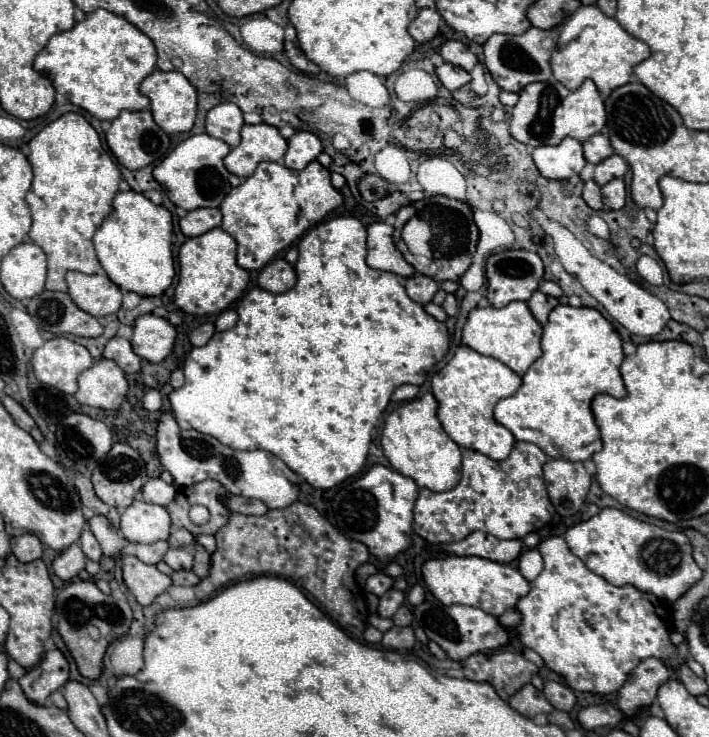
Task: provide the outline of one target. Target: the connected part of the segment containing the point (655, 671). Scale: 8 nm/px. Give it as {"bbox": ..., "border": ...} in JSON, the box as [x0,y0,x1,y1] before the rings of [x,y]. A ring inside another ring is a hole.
{"bbox":[618,659,668,717],"border":[[[660,659],[642,661],[618,691],[618,707],[626,717],[634,717],[656,699],[656,691],[668,679],[668,669]]]}

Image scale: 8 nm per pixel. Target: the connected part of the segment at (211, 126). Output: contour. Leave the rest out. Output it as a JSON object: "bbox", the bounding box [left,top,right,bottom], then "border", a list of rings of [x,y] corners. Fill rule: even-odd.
{"bbox":[206,103,242,147],"border":[[[220,103],[206,115],[206,133],[226,141],[230,147],[236,147],[240,143],[242,125],[242,111],[234,103]]]}

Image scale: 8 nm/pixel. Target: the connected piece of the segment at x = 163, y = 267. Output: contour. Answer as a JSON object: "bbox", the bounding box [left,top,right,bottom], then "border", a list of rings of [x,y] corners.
{"bbox":[94,193,174,297],"border":[[[118,193],[112,201],[110,215],[94,233],[98,261],[110,281],[122,291],[132,291],[142,297],[162,295],[174,279],[172,259],[172,215],[162,205],[154,205],[142,193]]]}

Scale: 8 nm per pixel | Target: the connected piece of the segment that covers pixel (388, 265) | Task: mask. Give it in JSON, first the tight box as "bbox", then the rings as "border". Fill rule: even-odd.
{"bbox":[366,221,414,277],"border":[[[376,221],[368,225],[368,257],[366,263],[372,269],[390,271],[400,277],[412,277],[414,267],[408,265],[402,257],[402,253],[396,249],[392,241],[392,227],[384,221]]]}

